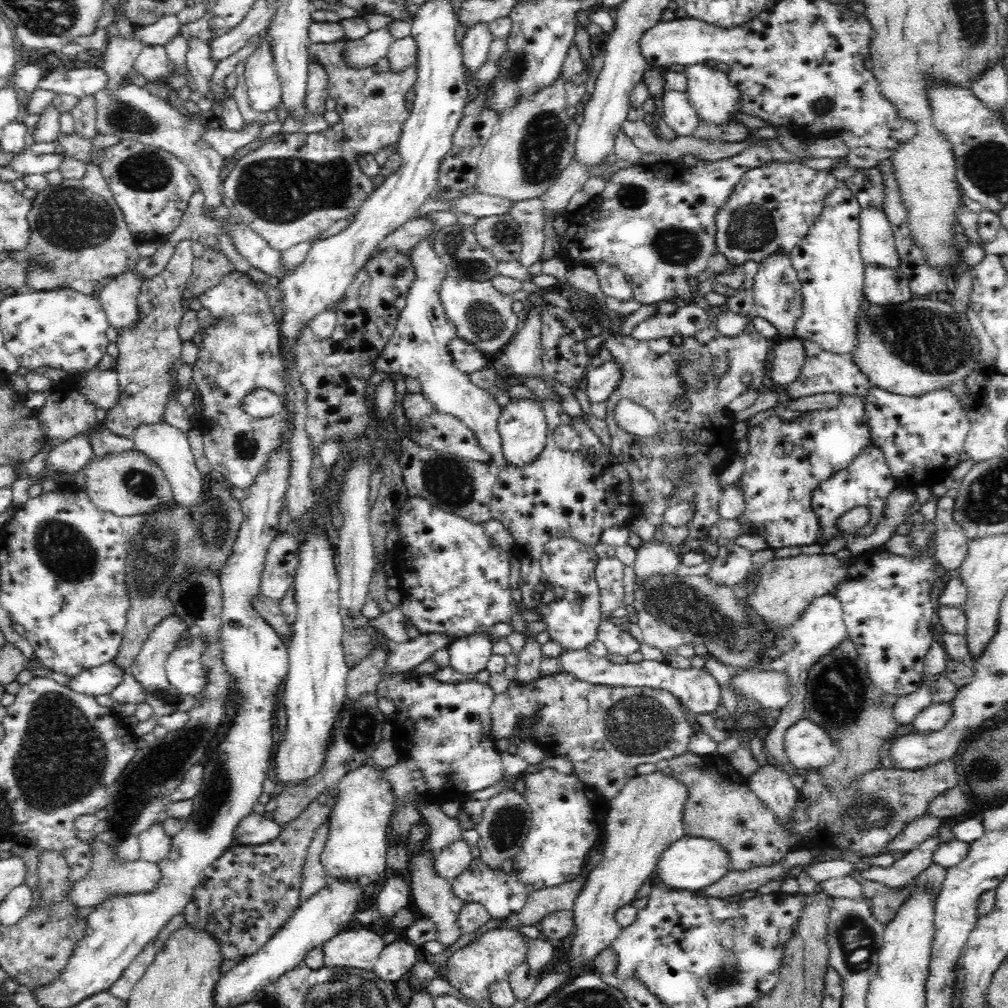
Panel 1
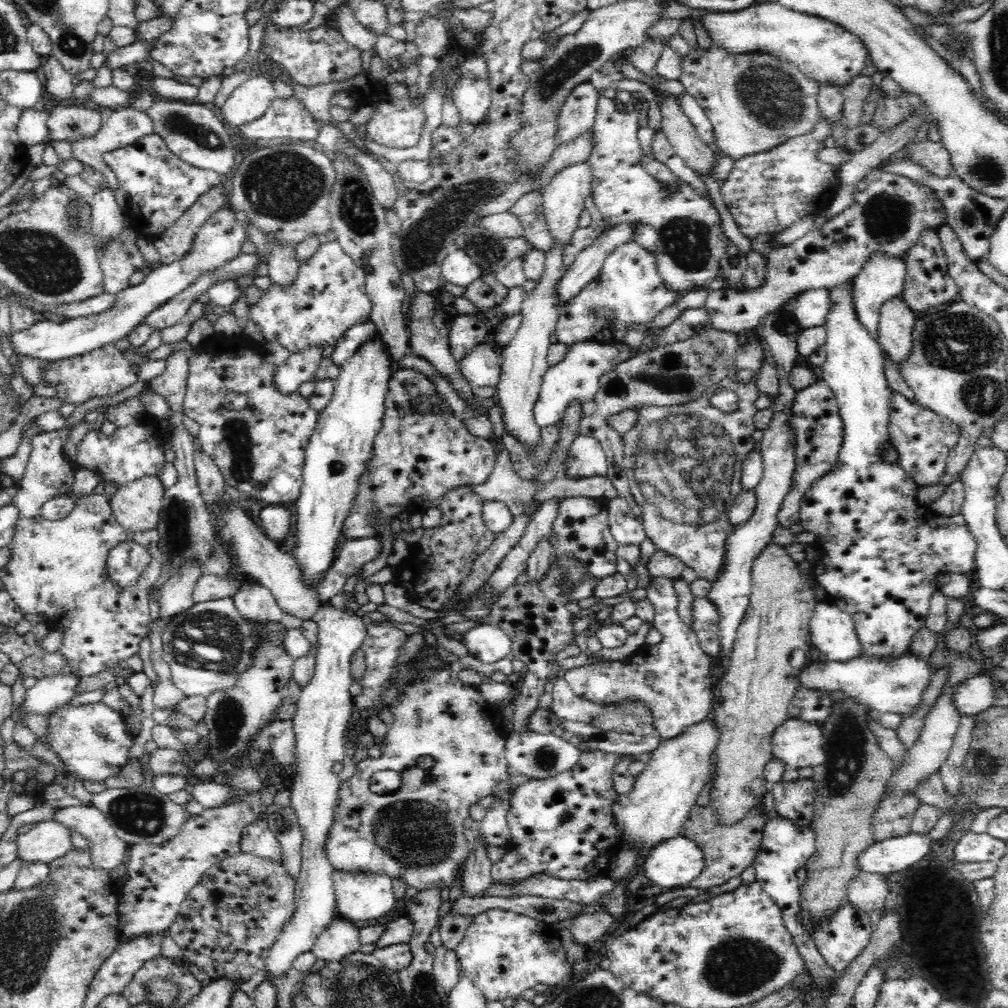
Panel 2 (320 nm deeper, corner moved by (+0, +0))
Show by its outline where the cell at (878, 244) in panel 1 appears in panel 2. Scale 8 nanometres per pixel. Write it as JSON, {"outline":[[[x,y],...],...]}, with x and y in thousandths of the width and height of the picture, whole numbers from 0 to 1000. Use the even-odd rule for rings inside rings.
{"outline":[[[867,250],[867,253],[856,264],[855,269],[846,277],[847,292],[847,308],[851,318],[855,320],[855,324],[863,330],[863,334],[871,336],[873,308],[881,299],[896,293],[898,286],[898,277],[900,272],[900,263],[897,257],[885,257],[875,253],[874,250]]]}

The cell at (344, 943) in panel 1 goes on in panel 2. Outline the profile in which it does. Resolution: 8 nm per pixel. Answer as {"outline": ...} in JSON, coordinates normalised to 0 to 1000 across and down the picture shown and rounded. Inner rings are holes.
{"outline":[[[330,912],[315,929],[309,943],[314,952],[336,953],[355,943],[357,938],[356,921],[349,914]]]}

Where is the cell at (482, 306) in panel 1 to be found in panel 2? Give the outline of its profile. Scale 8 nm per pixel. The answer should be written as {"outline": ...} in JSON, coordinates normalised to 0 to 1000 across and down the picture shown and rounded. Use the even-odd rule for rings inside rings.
{"outline":[[[456,245],[448,251],[444,251],[441,258],[438,259],[438,277],[452,284],[462,286],[470,278],[476,277],[477,273],[476,266]]]}

